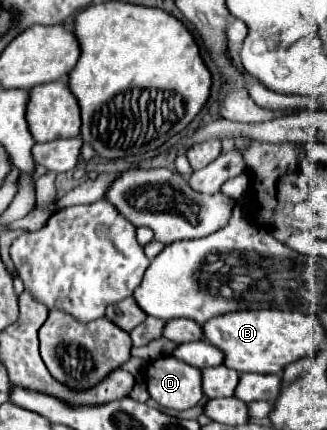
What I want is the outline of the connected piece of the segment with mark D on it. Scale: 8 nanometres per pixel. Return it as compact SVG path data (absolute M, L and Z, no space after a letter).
M175 356L153 360L147 368L147 392L163 408L189 410L203 398L201 370L195 368L195 366L189 366L185 362L179 362Z

